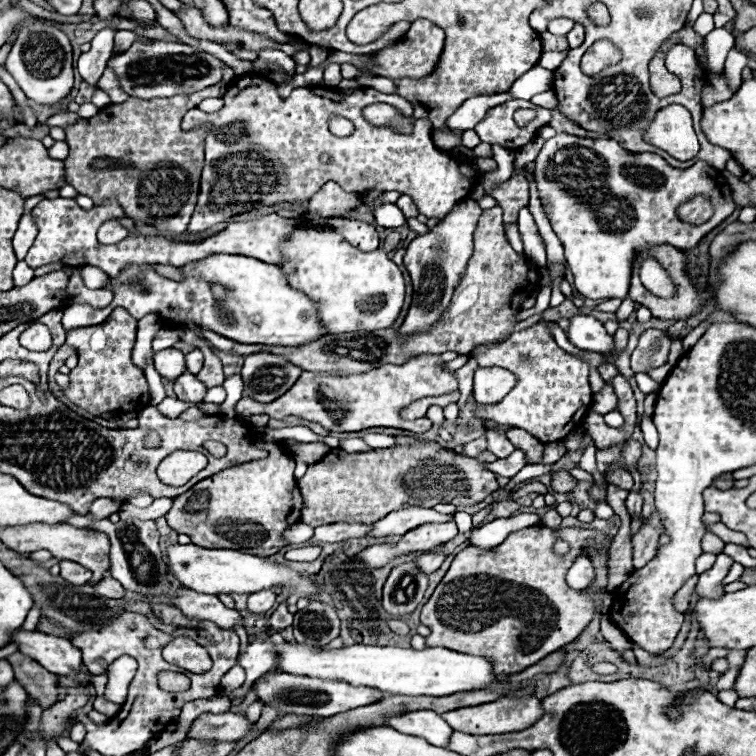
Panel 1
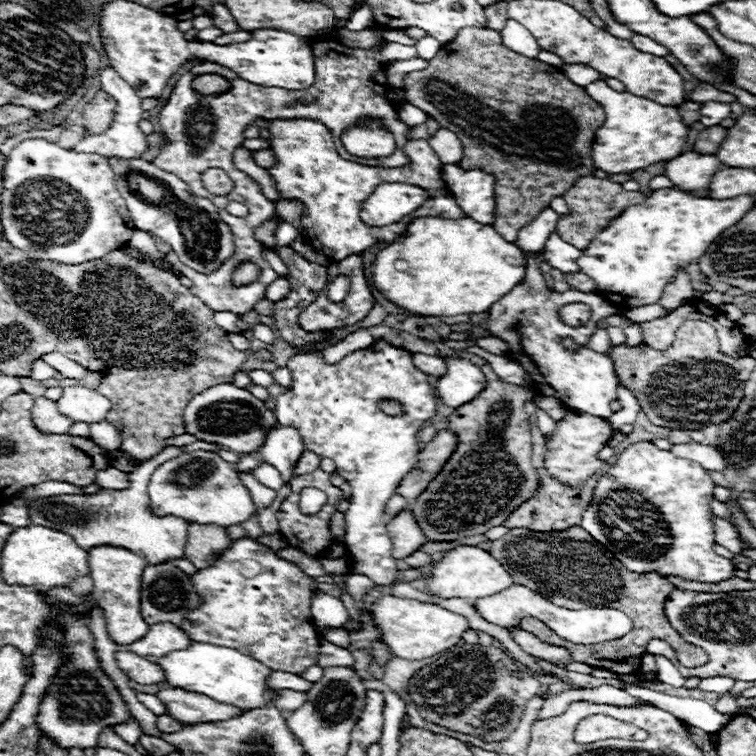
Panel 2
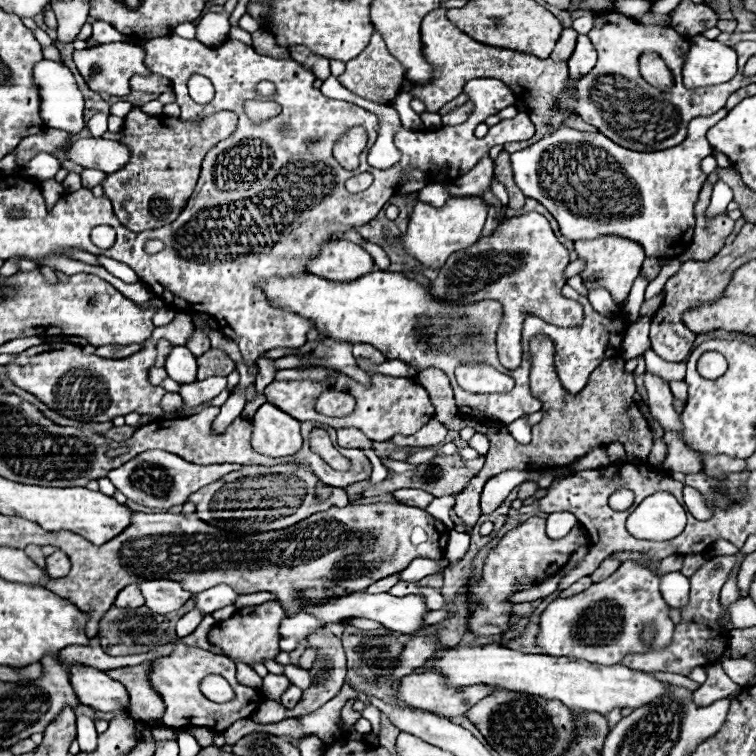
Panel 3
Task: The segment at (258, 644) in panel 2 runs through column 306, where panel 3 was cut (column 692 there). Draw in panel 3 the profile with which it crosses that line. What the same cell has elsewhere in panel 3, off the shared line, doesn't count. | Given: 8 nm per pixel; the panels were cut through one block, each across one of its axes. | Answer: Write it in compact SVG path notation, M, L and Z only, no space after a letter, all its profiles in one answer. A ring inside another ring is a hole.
M716 556L710 562L706 562L694 576L690 576L690 602L688 606L682 608L682 624L676 626L672 644L664 648L662 652L628 654L622 660L622 664L632 670L642 670L642 672L688 674L696 666L706 666L710 662L716 662L728 644L726 628L722 628L720 624L722 606L718 602L718 596L734 568L736 568L736 556Z

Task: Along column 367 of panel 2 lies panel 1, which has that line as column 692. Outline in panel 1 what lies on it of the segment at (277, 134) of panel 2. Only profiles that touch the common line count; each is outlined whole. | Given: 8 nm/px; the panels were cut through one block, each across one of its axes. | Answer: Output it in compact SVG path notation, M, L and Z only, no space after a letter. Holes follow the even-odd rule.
M558 132L556 136L548 138L536 156L534 180L538 188L538 196L546 206L550 224L564 246L566 262L574 274L576 290L592 300L608 300L628 296L630 276L632 276L632 262L642 250L670 244L678 250L696 248L698 242L720 222L724 222L734 210L736 204L732 200L732 192L720 172L706 162L696 162L694 166L680 170L672 168L662 156L658 154L634 154L624 150L612 138L580 138L566 132ZM694 196L708 196L714 214L704 224L684 224L678 218L678 208L686 200Z

